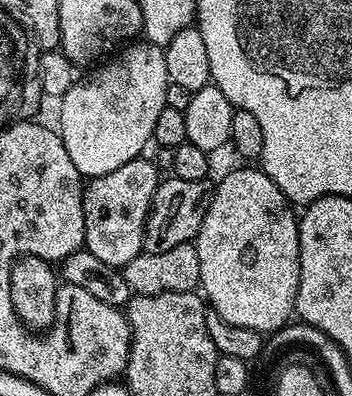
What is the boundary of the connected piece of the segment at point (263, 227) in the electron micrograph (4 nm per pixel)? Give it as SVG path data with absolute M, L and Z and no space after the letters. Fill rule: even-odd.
M244 164L241 170L230 171L217 186L214 186L210 197L207 199L204 207L204 219L200 225L200 231L196 233L194 239L194 245L198 252L198 264L200 265L199 289L202 291L207 305L216 310L218 316L222 316L222 320L226 320L226 324L234 324L238 328L250 328L251 330L257 330L259 334L268 336L289 325L291 318L288 317L293 317L296 308L296 293L300 283L300 245L298 244L300 224L297 211L292 211L295 210L293 203L289 202L286 195L280 191L278 184L274 184L274 180L270 180L270 176L266 176L263 169L255 168L256 170L251 170L248 166L251 165Z

